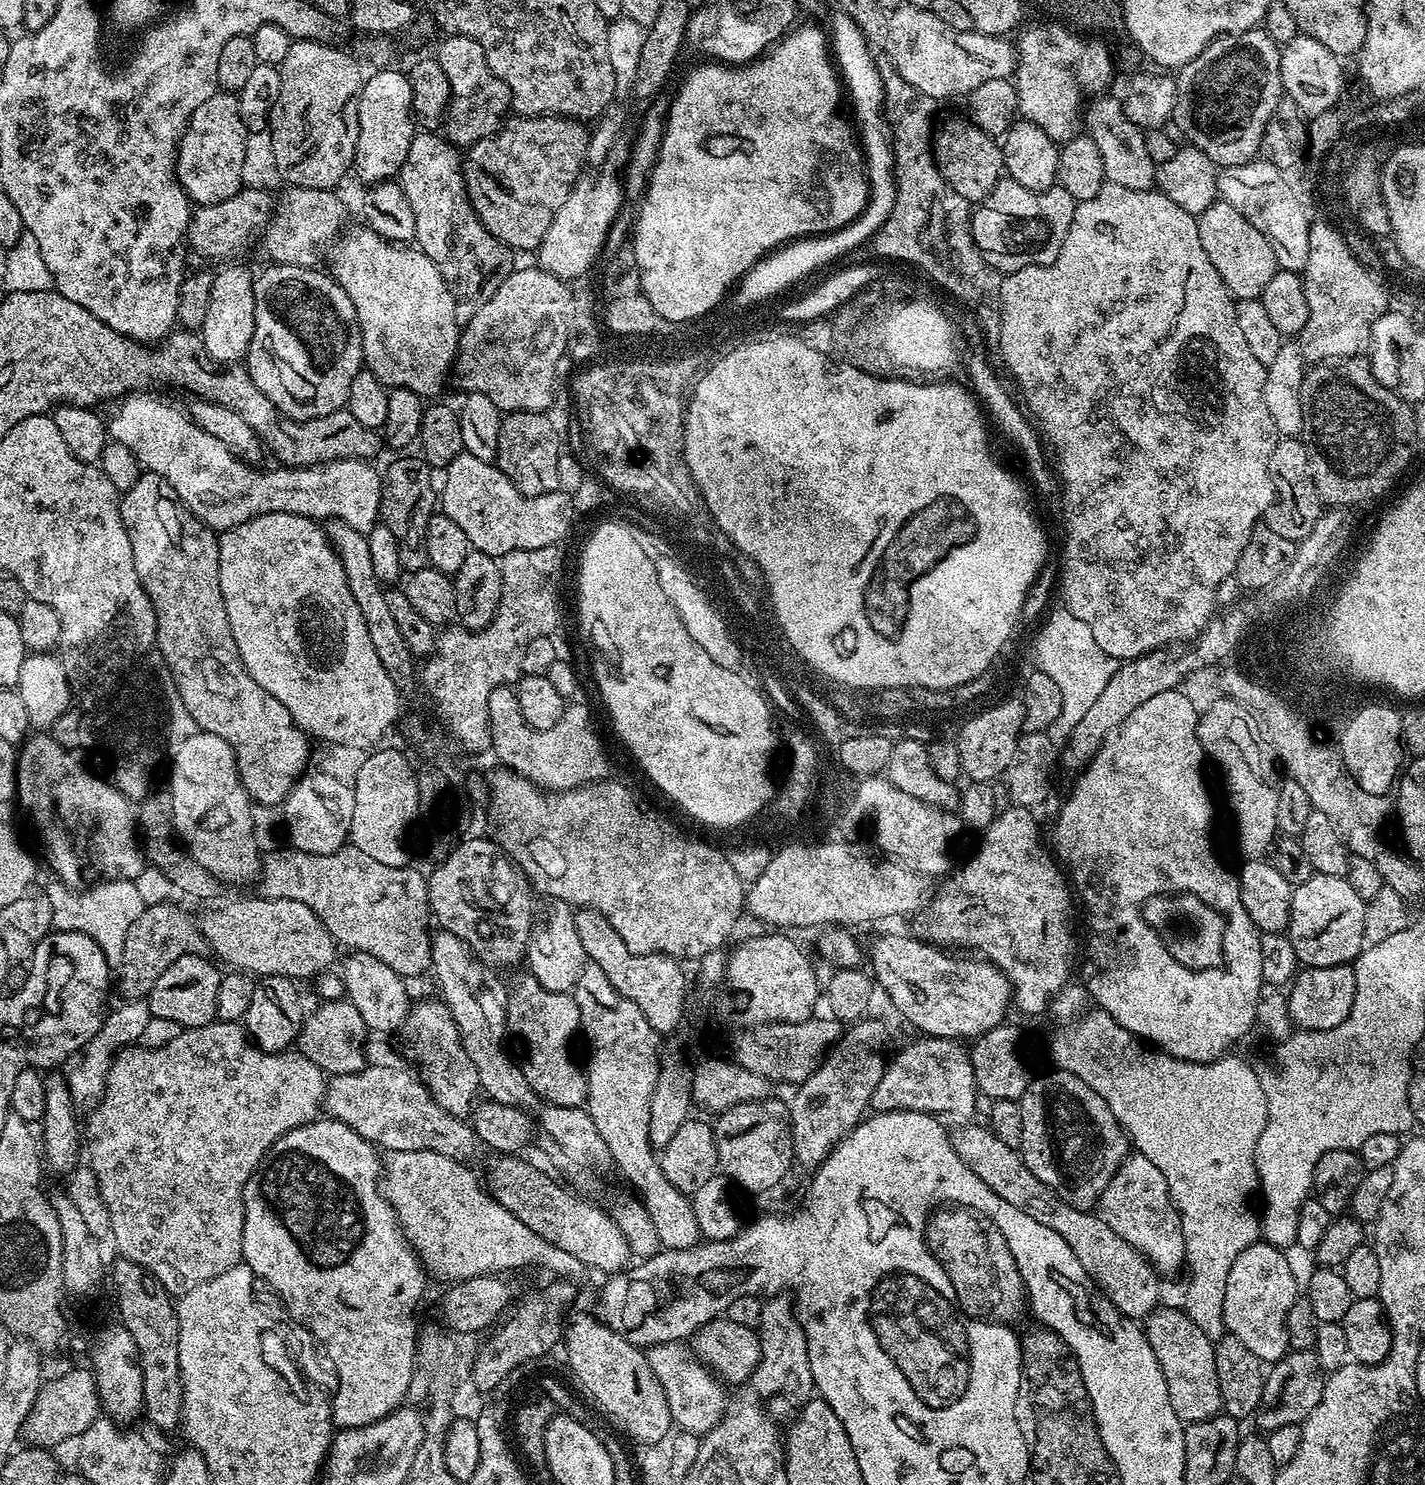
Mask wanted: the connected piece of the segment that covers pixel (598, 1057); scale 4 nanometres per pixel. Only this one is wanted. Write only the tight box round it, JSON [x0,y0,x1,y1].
[574,962,702,1250]

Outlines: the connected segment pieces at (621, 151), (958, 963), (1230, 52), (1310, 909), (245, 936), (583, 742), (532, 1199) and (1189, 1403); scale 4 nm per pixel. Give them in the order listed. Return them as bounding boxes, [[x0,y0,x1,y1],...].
[[538,134,632,282],[870,936,1014,1041],[1174,27,1284,168],[1286,874,1366,968],[199,898,338,977],[490,686,609,792],[486,1154,634,1274],[1146,1307,1224,1424]]

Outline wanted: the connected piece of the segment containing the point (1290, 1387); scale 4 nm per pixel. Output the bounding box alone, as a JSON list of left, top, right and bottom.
[1254,1350,1325,1432]

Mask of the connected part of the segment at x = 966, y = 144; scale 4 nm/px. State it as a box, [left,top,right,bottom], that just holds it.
[934,115,1005,202]

